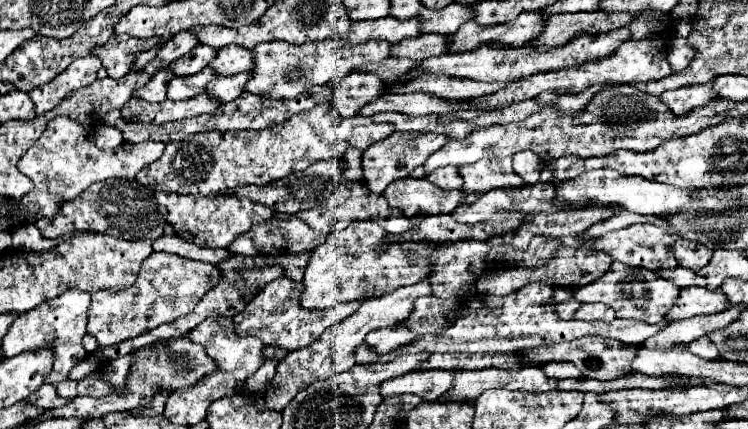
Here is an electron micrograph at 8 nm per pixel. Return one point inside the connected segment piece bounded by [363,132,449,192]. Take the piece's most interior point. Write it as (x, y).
(388, 160)

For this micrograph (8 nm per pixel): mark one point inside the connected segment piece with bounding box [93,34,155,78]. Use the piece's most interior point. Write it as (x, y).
(117, 55)

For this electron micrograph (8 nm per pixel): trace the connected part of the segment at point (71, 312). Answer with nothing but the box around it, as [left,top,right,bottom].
[1,292,91,384]

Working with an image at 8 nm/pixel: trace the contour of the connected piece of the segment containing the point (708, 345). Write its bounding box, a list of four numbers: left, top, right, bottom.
[689,336,719,360]

